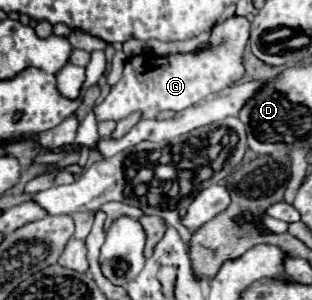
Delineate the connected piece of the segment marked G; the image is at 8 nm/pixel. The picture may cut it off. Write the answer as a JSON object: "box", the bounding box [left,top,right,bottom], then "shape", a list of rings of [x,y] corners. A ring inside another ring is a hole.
{"box":[93,16,249,120],"shape":[[[231,16],[227,22],[217,24],[211,32],[209,50],[203,50],[199,54],[171,54],[163,56],[165,66],[163,68],[151,68],[145,74],[137,74],[131,66],[131,62],[125,64],[123,78],[111,88],[109,96],[93,108],[97,120],[121,120],[129,116],[131,112],[143,112],[143,118],[155,118],[161,110],[173,110],[181,112],[199,100],[203,100],[207,94],[223,90],[227,86],[233,86],[243,78],[243,48],[249,40],[249,22],[241,16]]]}

